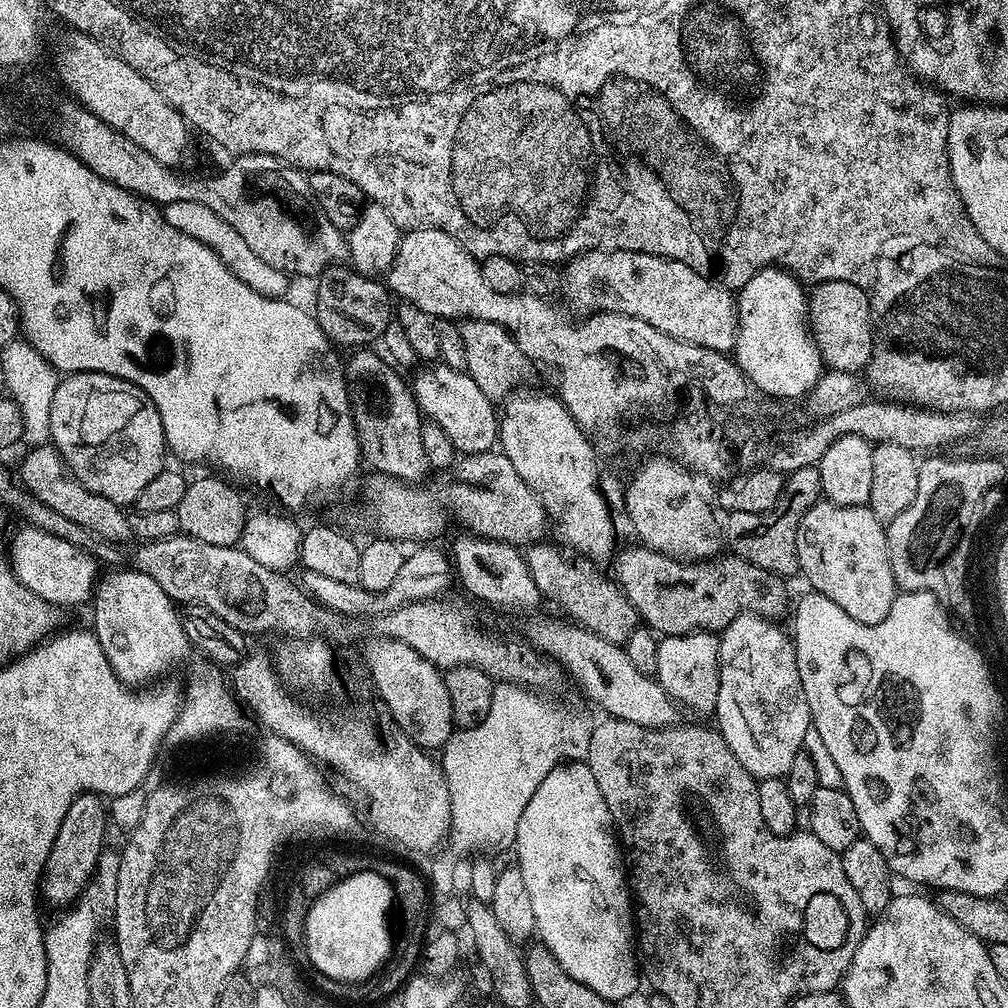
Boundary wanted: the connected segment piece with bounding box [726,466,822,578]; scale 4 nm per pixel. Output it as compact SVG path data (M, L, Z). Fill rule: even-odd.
M813 466L787 473L784 489L778 502L770 511L762 514L746 514L745 512L729 512L728 528L726 524L726 544L735 555L746 562L758 566L762 570L770 570L781 578L797 575L798 560L798 522L802 522L802 514L810 510L810 506L819 504L822 499L820 491L820 470Z

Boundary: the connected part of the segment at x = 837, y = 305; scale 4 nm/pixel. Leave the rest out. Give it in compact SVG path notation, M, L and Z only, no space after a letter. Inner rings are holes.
M827 280L811 290L806 300L806 319L821 361L831 370L863 373L872 353L869 293L854 282L841 280Z

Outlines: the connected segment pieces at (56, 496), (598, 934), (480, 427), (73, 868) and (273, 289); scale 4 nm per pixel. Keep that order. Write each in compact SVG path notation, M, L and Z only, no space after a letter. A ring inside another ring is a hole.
M51 443L33 447L29 452L32 453L20 464L18 479L30 494L34 494L34 498L38 498L38 502L46 502L46 506L78 522L78 526L92 533L97 540L108 540L111 544L124 546L127 540L133 539L132 527L128 521L129 513L121 505L110 502L110 498L102 498L102 494L88 492L86 486L75 480L65 468L60 453Z
M565 762L557 764L546 778L534 790L534 798L526 802L526 810L522 810L522 818L518 822L518 834L514 845L516 852L515 863L518 865L522 879L526 881L526 891L530 894L530 903L534 910L534 922L539 939L544 947L554 954L558 966L574 978L574 982L582 982L582 986L590 986L594 994L602 994L602 998L613 1002L624 1000L627 996L632 996L636 992L636 987L642 984L642 976L638 971L638 952L634 947L634 932L630 925L634 920L634 900L630 895L630 881L626 875L626 860L622 855L621 845L618 843L618 833L612 822L612 815L606 806L606 798L602 798L602 790L598 790L598 782L594 782L594 774L590 774L587 763L584 762Z
M443 362L425 368L428 368L425 372L415 373L416 384L414 380L416 405L421 413L441 426L457 453L484 452L491 444L493 447L498 440L498 408L486 394L482 394L482 390L478 390L478 382L474 382L467 371L459 372Z
M85 794L70 802L70 810L66 810L66 818L62 818L58 838L54 838L54 846L50 846L44 873L40 875L39 895L43 903L45 900L46 903L60 908L59 910L67 910L83 896L105 847L104 831L107 828L110 828L110 820L106 815L105 801L101 797Z
M170 202L163 205L162 211L166 222L170 222L170 226L174 226L174 230L179 230L182 234L194 238L194 242L202 242L202 246L210 246L210 250L214 250L214 254L218 254L218 258L222 258L225 266L239 280L246 282L246 286L250 286L250 290L254 290L260 296L272 299L284 298L289 295L289 273L274 270L274 266L262 262L262 258L258 258L258 254L254 254L254 250L250 250L246 238L242 238L242 234L238 234L238 230L234 230L234 226L230 226L230 222L218 218L218 214L214 214L214 210L210 210L210 206L201 206L198 202Z

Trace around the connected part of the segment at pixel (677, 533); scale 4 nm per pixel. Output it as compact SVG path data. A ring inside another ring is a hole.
M667 458L649 459L649 464L644 464L632 476L632 481L627 481L624 489L626 520L632 523L636 536L645 548L652 548L655 552L661 552L667 556L673 556L675 560L685 562L699 562L711 560L721 551L722 528L716 525L716 516L708 505L708 500L696 489L697 477Z

